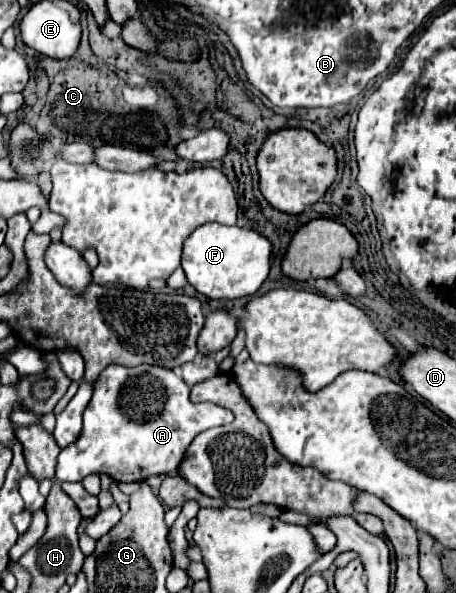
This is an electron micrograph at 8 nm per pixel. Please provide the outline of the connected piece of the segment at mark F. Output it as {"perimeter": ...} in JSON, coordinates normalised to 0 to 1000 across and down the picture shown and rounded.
{"perimeter":[[[450,378],[428,384],[401,411],[397,452],[406,455],[410,476],[445,499],[467,506],[511,506],[559,496],[590,462],[594,408],[546,384]]]}

